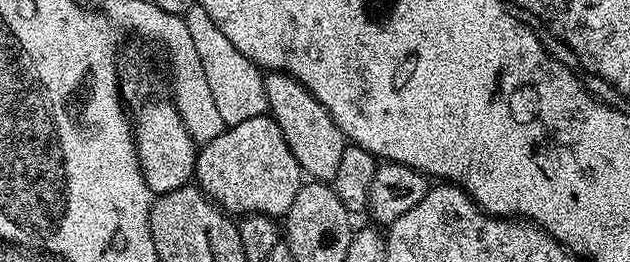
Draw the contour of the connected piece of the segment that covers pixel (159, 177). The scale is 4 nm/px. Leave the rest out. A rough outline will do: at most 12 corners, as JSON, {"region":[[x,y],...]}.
{"region":[[145,62],[120,67],[145,182],[190,185],[198,143],[167,82]]}

